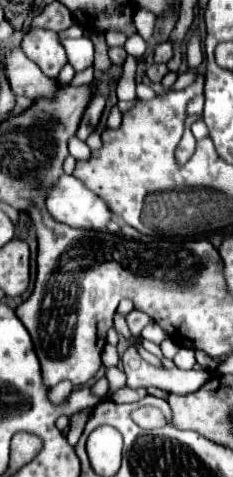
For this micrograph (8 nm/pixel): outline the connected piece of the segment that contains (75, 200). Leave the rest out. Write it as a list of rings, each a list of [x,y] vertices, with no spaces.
[[[63,174],[47,194],[47,210],[53,220],[85,230],[105,230],[111,218],[105,202],[75,176]]]

